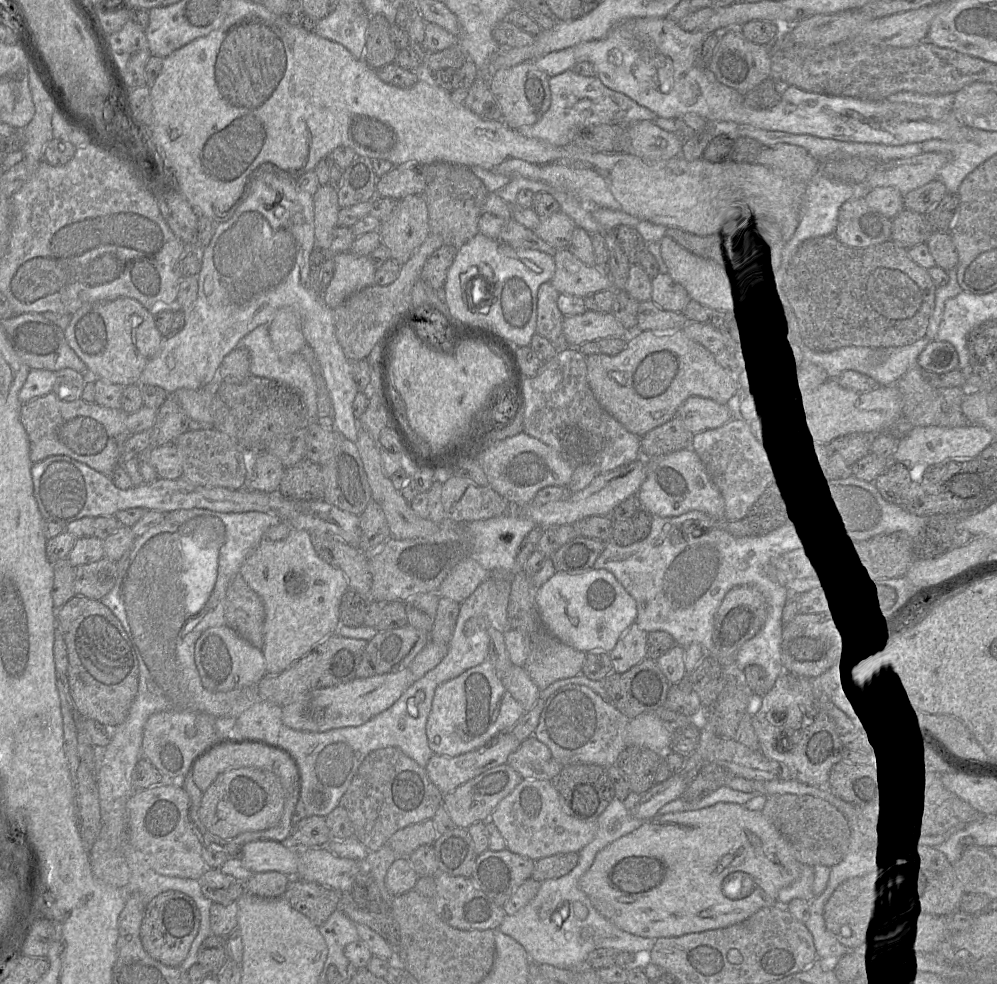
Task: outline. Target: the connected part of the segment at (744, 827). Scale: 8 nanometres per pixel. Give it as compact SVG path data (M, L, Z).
M717 803L713 806L681 812L658 814L600 850L590 866L579 880L580 889L588 896L594 908L618 928L641 937L652 939L678 937L685 934L725 928L740 923L762 908L778 904L781 889L796 881L804 864L799 859L788 840L762 814L735 803Z

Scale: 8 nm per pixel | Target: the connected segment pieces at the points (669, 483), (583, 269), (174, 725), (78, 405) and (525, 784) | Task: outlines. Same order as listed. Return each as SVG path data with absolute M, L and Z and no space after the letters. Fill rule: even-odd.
M691 446L667 455L647 458L647 476L638 497L642 509L651 516L677 517L696 510L717 520L725 520L724 498Z
M558 249L553 256L555 272L549 283L562 294L585 297L613 288L610 275L596 264L587 265L567 249Z
M163 711L149 717L144 727L142 756L150 761L166 780L183 787L185 776L194 763L215 747L232 743L230 737L218 737L215 717L197 711Z
M54 393L28 401L22 405L20 411L33 464L50 456L63 455L109 477L118 465L124 442L131 436L126 431L127 416L122 409L105 408L81 399L64 401Z
M522 779L513 791L498 803L489 820L495 824L505 840L506 849L534 861L557 854L579 852L594 839L598 827L597 822L583 822L568 815L553 782L536 779Z

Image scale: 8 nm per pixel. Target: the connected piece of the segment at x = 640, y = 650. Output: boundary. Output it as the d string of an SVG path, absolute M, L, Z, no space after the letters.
M635 622L621 635L614 649L608 653L614 672L624 673L647 658L647 634Z

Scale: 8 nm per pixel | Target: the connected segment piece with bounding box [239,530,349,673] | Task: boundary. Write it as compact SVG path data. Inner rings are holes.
M292 530L285 539L279 541L263 538L246 558L239 574L264 604L264 643L261 651L266 661L267 673L280 673L286 670L328 636L337 633L341 625L339 606L343 593L349 588L348 580L341 569L324 561L316 553L311 534L307 531Z

